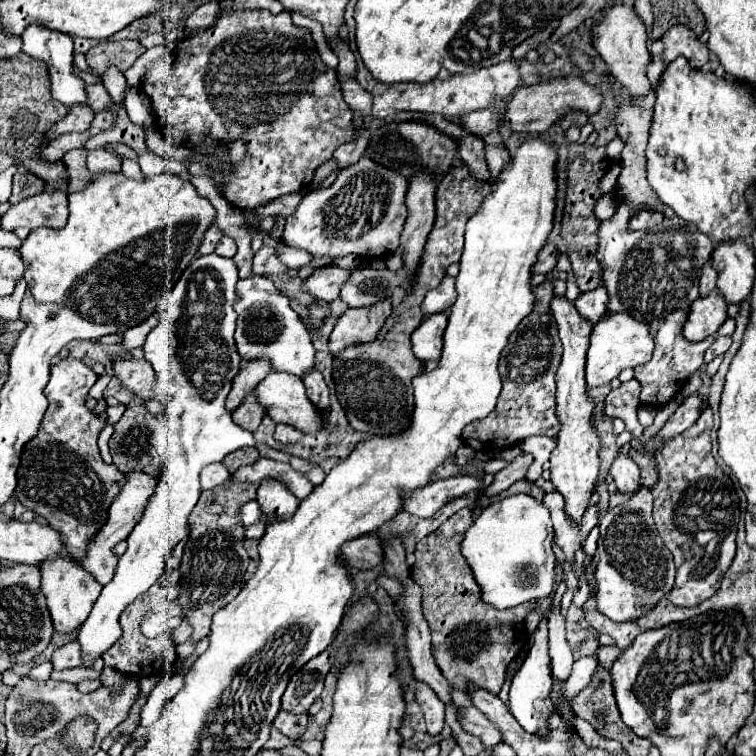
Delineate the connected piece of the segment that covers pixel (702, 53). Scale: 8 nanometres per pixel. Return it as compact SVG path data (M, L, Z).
M674 25L664 37L664 63L674 61L678 55L684 55L692 67L702 69L708 63L708 45L694 35L686 25Z

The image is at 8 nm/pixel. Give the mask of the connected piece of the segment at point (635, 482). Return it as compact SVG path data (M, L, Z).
M626 443L620 449L620 453L610 469L610 475L616 483L616 489L626 497L630 497L640 487L640 467L628 457L628 449L630 449L630 445Z

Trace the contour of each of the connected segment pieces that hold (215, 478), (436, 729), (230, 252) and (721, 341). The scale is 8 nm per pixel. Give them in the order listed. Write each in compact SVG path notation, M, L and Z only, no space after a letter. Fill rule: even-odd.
M224 461L212 463L212 465L208 465L206 469L202 469L202 473L200 473L202 489L214 489L214 487L222 485L222 483L226 481L226 477L228 477L228 473L226 473Z
M416 679L416 703L424 711L428 733L438 735L444 725L444 703L424 681L418 681L418 679Z
M222 237L220 243L216 245L216 253L222 257L234 257L236 255L236 243L230 237Z
M716 335L716 337L714 337L714 345L712 345L712 347L706 351L706 355L704 355L704 361L710 363L716 355L726 353L728 347L730 347L730 343L732 343L732 339L730 339L728 335Z

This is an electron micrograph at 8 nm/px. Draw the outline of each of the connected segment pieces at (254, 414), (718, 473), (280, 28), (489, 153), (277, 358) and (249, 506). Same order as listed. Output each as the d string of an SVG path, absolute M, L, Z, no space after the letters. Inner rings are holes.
M252 389L246 395L246 401L242 401L242 405L238 405L238 409L232 411L234 423L238 423L240 427L244 427L248 431L256 431L264 415L266 415L266 411L262 409L262 405L258 405L256 389Z
M706 409L690 429L672 437L656 453L658 481L652 487L654 521L664 545L674 555L676 583L668 599L678 607L696 607L712 597L736 553L736 529L740 519L738 495L730 477L724 475L710 453L710 429L712 411ZM700 531L716 531L716 539L704 547L696 541Z
M222 9L212 27L182 39L174 51L152 61L140 87L150 97L168 143L196 147L194 161L214 167L214 179L224 183L224 197L240 209L256 209L280 195L302 191L312 183L314 171L332 159L338 145L356 139L352 111L344 103L336 71L322 63L312 33L294 25L286 9L278 15L260 9ZM236 137L244 139L248 155L234 165L232 175L222 175L220 163L208 163L204 157L216 155L220 161L228 161L228 155L212 151L210 143Z
M486 143L484 147L486 151L486 161L488 161L488 169L490 169L490 179L488 183L496 183L502 169L506 167L506 163L510 161L510 151L506 147L506 143L500 143L500 145L494 145L494 143Z
M252 275L238 281L240 301L236 303L236 347L244 361L262 357L270 361L274 371L286 371L302 377L314 365L314 345L310 341L306 325L292 309L290 299L282 295L268 277Z
M248 501L248 503L244 503L244 505L240 507L240 511L238 511L238 521L240 521L244 527L250 526L254 521L258 521L258 519L262 519L262 517L264 517L264 515L262 515L262 509L260 509L258 501Z

